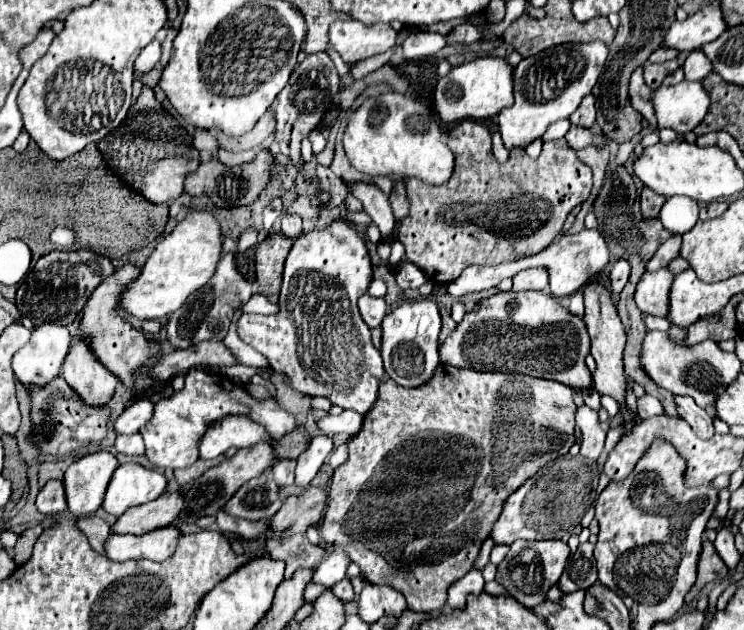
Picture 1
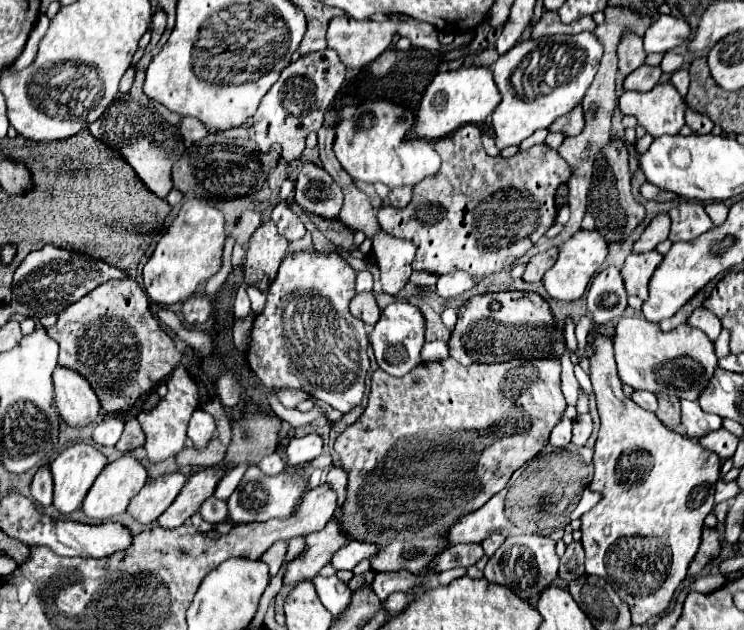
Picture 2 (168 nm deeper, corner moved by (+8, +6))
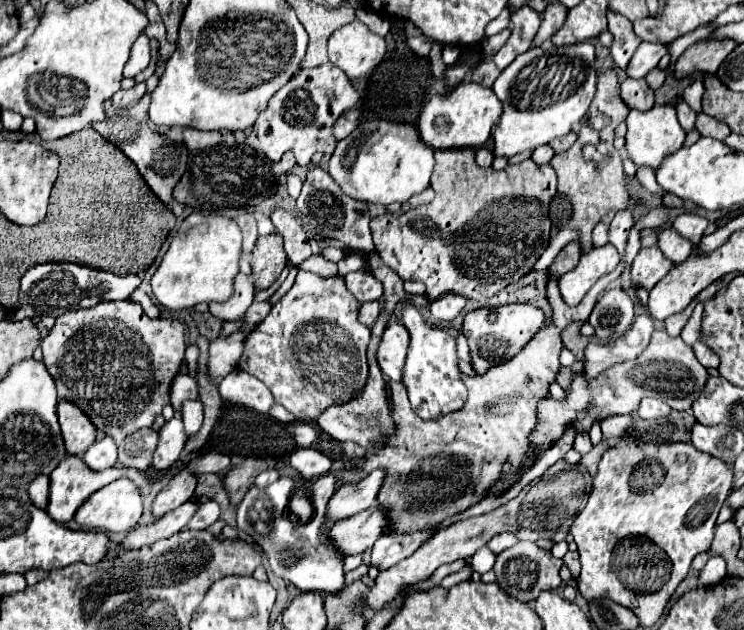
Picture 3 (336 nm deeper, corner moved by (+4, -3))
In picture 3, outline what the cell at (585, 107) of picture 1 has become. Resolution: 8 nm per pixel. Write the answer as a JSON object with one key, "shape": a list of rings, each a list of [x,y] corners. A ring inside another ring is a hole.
{"shape":[[[567,133],[565,137],[557,137],[557,139],[553,139],[549,145],[553,147],[553,151],[555,153],[563,153],[563,151],[567,151],[573,143],[575,143],[575,139],[577,139],[577,133]]]}

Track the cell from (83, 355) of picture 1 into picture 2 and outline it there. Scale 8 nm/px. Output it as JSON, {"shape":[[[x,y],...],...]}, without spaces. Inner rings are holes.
{"shape":[[[57,368],[53,372],[55,382],[55,406],[61,420],[71,428],[83,428],[97,420],[99,400],[85,378],[67,368]]]}

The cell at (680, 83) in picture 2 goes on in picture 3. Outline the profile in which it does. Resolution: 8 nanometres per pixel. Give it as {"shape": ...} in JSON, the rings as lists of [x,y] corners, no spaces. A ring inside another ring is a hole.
{"shape":[[[681,95],[677,97],[677,105],[675,105],[675,109],[677,109],[677,117],[679,117],[681,127],[683,127],[685,131],[691,131],[693,125],[695,125],[695,117],[697,117],[697,113],[693,113],[693,109],[691,109],[689,105],[685,105],[685,99],[683,99]]]}

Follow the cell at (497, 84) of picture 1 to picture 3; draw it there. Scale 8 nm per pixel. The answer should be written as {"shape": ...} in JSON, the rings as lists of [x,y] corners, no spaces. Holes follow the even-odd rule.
{"shape":[[[467,81],[449,89],[449,93],[433,95],[419,115],[419,137],[433,149],[459,149],[459,147],[481,147],[489,137],[491,129],[499,121],[503,105],[493,93],[475,81]]]}

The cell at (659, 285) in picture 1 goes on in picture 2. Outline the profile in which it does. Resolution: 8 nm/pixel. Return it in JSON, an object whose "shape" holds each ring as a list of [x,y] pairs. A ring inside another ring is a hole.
{"shape":[[[657,250],[651,252],[631,252],[621,268],[621,276],[625,280],[627,294],[635,294],[641,300],[647,296],[647,284],[655,272],[655,268],[661,264],[663,256]]]}

